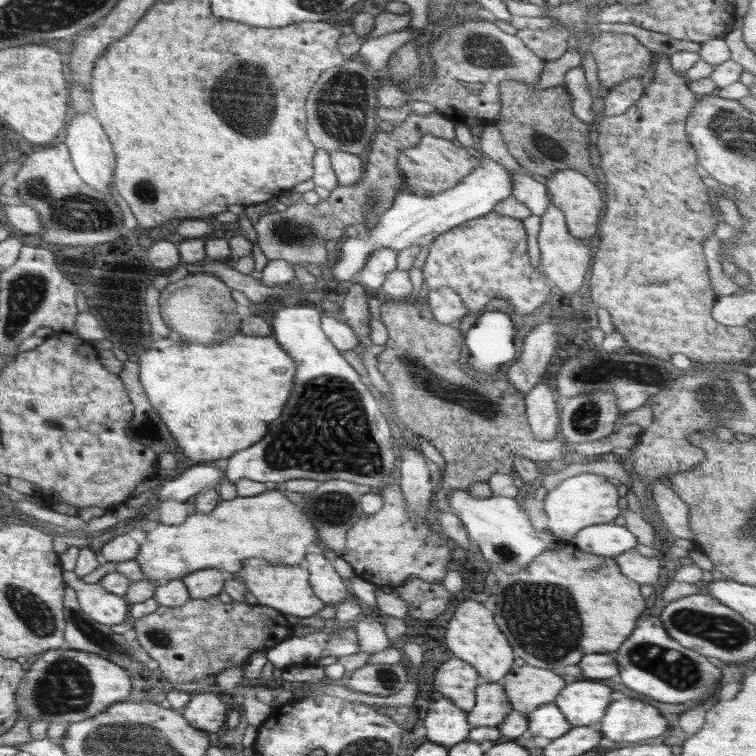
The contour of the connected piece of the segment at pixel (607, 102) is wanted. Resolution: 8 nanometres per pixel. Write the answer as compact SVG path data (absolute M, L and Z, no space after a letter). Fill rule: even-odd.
M632 78L609 90L604 98L604 110L600 116L618 116L631 108L644 95L641 78Z

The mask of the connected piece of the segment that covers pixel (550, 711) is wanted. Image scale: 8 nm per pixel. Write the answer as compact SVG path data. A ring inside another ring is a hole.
M553 702L542 704L526 715L529 720L527 729L534 737L541 736L554 740L566 734L566 731L572 727Z

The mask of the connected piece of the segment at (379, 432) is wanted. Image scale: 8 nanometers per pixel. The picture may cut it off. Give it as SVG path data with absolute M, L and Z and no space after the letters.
M303 304L296 307L283 307L279 308L276 312L272 314L273 321L271 325L272 336L277 339L280 343L280 347L284 349L284 352L296 362L296 376L294 376L294 388L290 390L290 396L288 396L288 402L286 406L282 408L282 414L278 416L278 422L272 422L266 436L252 444L250 448L245 448L243 451L235 452L229 459L228 465L225 470L224 480L232 480L232 482L238 482L241 478L249 478L250 480L255 480L256 482L278 482L281 483L287 480L296 479L306 479L306 480L317 480L319 482L328 480L330 478L343 478L347 481L352 481L352 484L364 484L370 486L370 488L376 492L380 493L381 489L389 484L388 478L393 479L397 475L396 468L394 467L394 461L396 457L394 456L395 450L392 449L393 437L390 435L392 432L392 424L389 418L386 418L386 411L381 406L379 399L370 393L368 387L360 381L360 375L356 372L356 369L343 357L328 337L324 334L321 327L321 317L322 313L313 306Z

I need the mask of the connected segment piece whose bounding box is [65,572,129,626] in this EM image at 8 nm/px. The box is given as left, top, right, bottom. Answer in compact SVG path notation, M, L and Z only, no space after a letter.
M74 573L65 577L66 586L73 588L82 612L91 616L96 622L113 626L125 622L129 604L120 596L102 588L100 583L87 584L79 580Z

